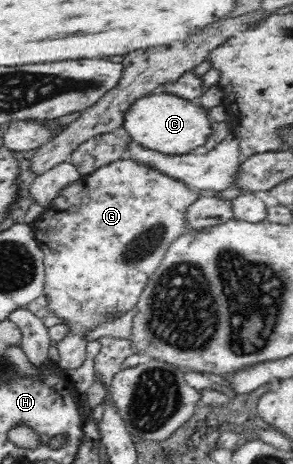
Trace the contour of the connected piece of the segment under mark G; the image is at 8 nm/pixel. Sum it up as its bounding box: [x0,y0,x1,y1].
[31,158,198,370]

